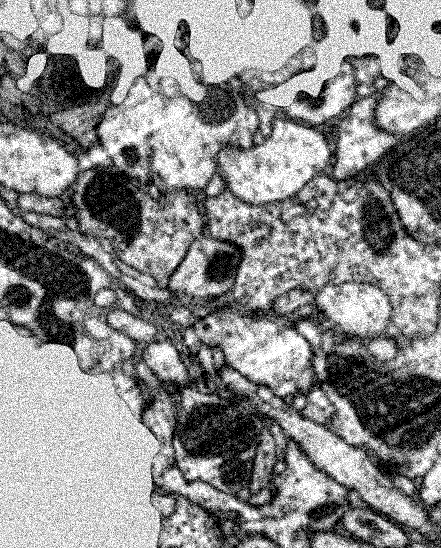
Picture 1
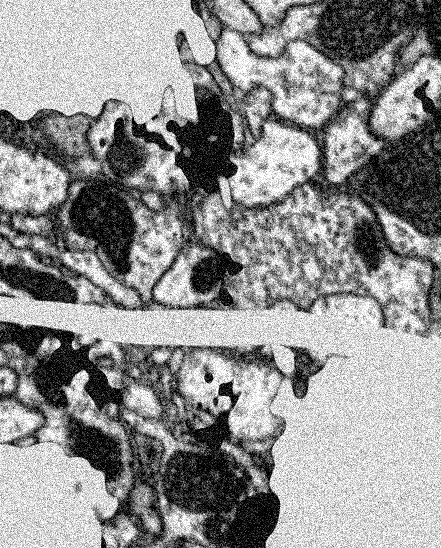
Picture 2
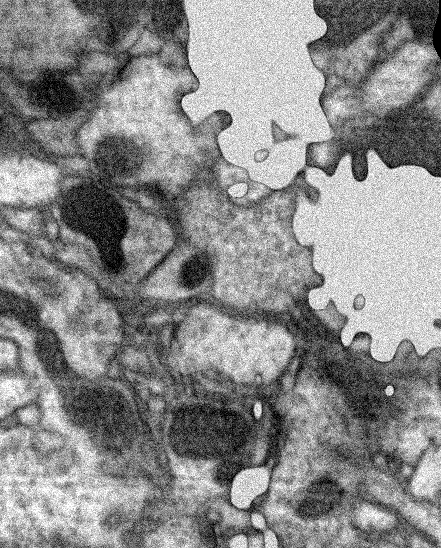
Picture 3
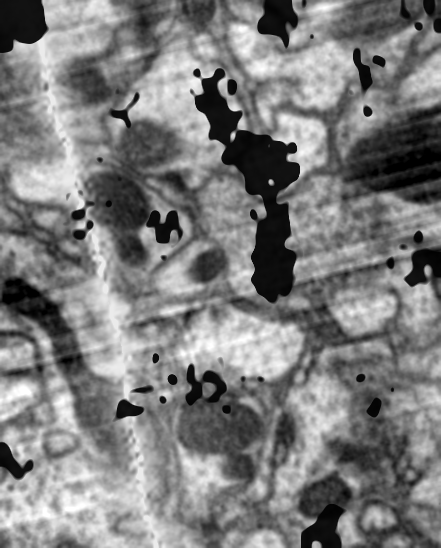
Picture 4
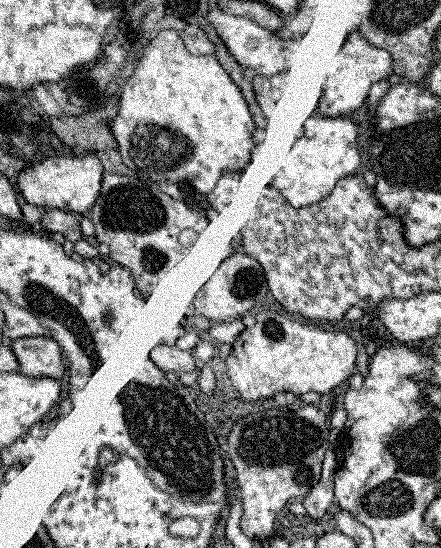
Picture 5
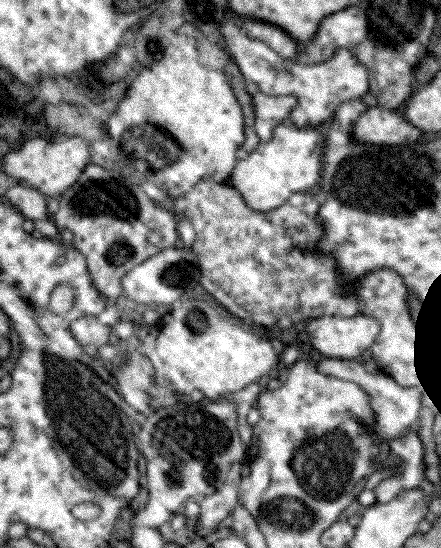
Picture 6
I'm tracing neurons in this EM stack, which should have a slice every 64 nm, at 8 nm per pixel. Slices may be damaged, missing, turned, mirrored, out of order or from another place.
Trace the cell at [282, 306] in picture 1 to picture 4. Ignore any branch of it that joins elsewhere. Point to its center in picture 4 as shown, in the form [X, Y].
[297, 303]

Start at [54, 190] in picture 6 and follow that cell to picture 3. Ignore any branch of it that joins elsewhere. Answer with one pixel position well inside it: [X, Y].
[12, 181]

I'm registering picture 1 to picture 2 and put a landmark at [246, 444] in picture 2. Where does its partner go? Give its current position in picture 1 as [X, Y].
[263, 391]

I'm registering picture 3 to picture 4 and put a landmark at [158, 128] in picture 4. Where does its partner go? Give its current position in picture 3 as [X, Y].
[133, 139]

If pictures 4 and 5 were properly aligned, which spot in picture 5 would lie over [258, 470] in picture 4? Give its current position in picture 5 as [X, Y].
[318, 478]

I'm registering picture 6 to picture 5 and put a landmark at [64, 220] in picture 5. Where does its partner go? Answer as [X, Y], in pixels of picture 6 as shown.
[32, 195]

